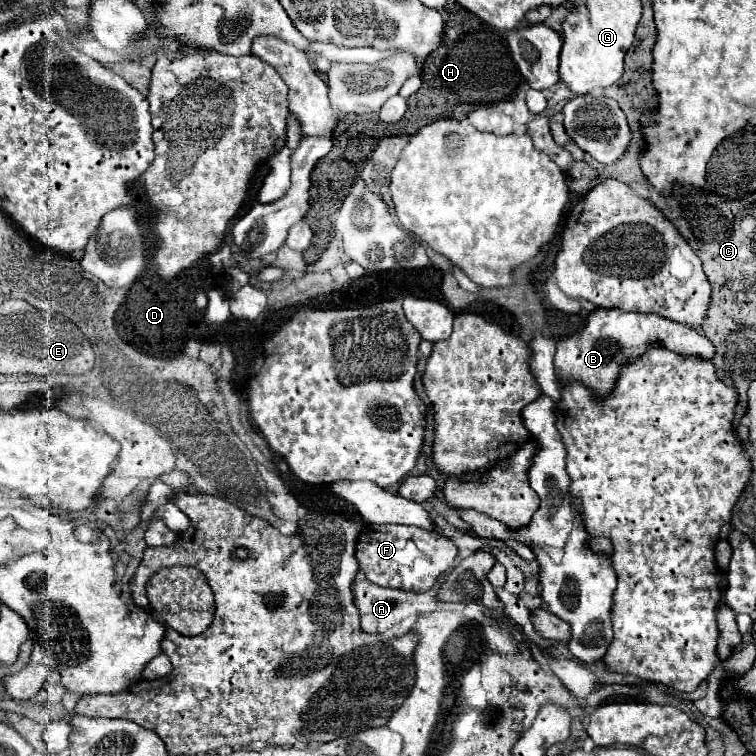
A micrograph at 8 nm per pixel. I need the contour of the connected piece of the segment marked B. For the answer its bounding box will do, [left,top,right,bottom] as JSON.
[555,307,715,399]

